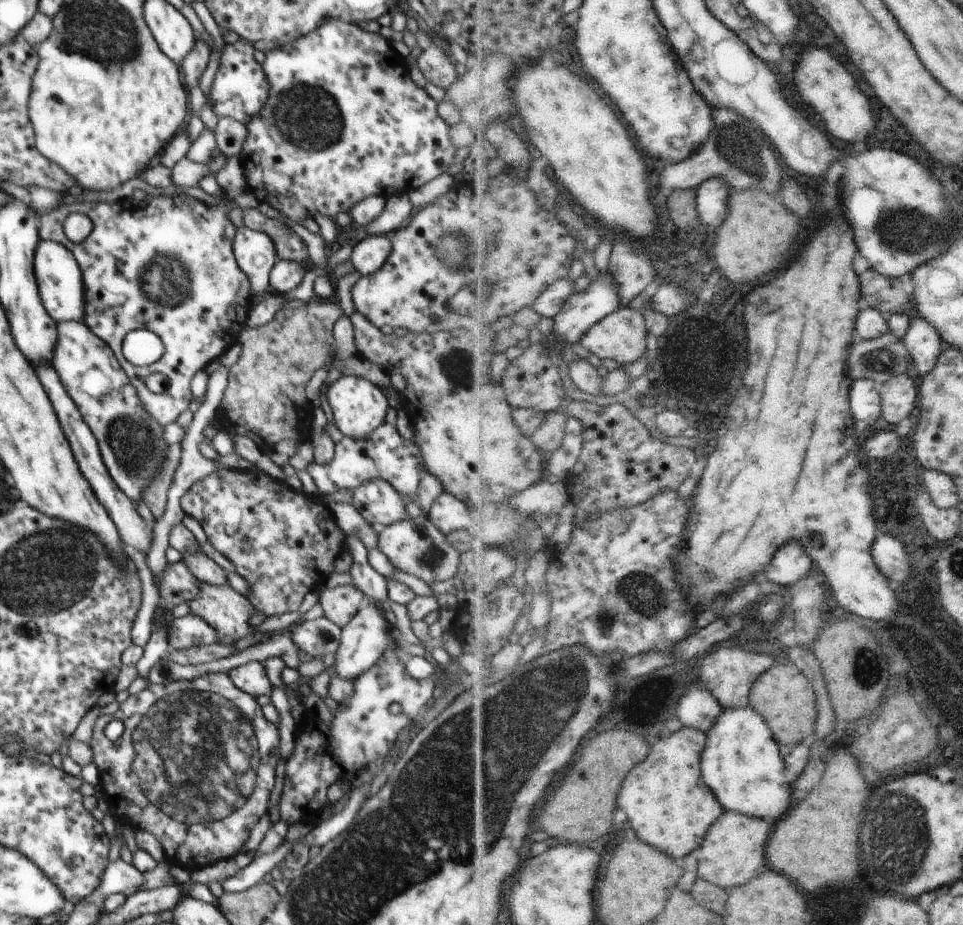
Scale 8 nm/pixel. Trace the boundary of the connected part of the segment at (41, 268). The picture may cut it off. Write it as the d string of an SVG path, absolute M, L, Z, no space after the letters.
M40 239L35 248L34 275L47 314L55 321L82 321L85 318L84 286L76 258L63 244Z

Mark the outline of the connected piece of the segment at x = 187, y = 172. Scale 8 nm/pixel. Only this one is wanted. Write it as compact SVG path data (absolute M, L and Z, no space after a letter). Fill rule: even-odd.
M222 153L216 154L210 164L200 164L200 162L196 164L196 162L188 160L186 156L172 168L172 182L177 186L197 186L204 176L218 174L222 170L224 162L226 162L226 158Z

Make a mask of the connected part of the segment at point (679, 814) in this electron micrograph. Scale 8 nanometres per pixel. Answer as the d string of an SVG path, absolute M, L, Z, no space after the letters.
M684 727L668 739L659 739L653 744L650 758L642 766L638 766L634 774L630 773L626 778L619 798L619 808L628 814L628 819L639 838L681 862L696 850L701 850L710 830L726 814L725 806L719 802L718 795L704 778L703 762L708 743L709 734L693 727Z

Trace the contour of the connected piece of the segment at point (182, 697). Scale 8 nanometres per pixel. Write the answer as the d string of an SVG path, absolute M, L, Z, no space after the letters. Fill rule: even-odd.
M213 673L192 681L169 681L163 685L149 683L148 687L144 688L142 692L129 696L126 702L120 704L120 708L116 710L115 714L98 717L89 744L93 751L93 763L98 767L100 774L100 782L96 785L96 789L98 796L104 802L105 808L111 811L111 814L122 826L130 826L139 831L150 832L160 842L164 853L166 853L166 826L174 826L174 834L168 832L168 836L174 836L176 842L180 842L180 850L182 850L182 838L188 838L190 834L194 834L194 844L188 846L190 850L184 856L186 862L182 862L184 864L183 868L190 870L190 872L237 856L248 840L250 830L258 819L268 814L270 796L275 783L275 766L280 758L279 745L278 726L266 721L256 699L236 688L226 673ZM114 719L122 721L125 730L116 742L111 742L104 735L104 728ZM202 822L214 822L214 824L204 826L204 824L201 824ZM186 824L192 824L192 828L186 830Z

